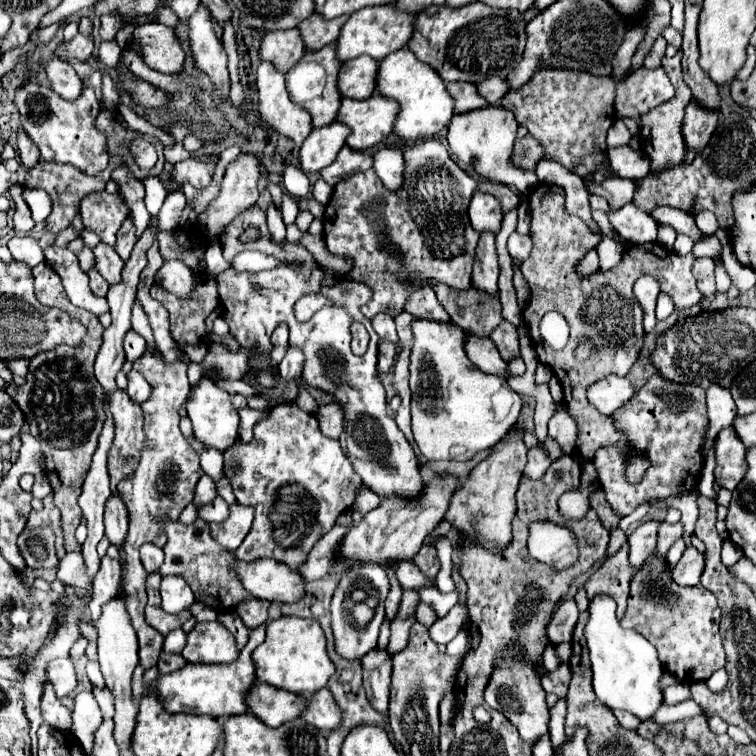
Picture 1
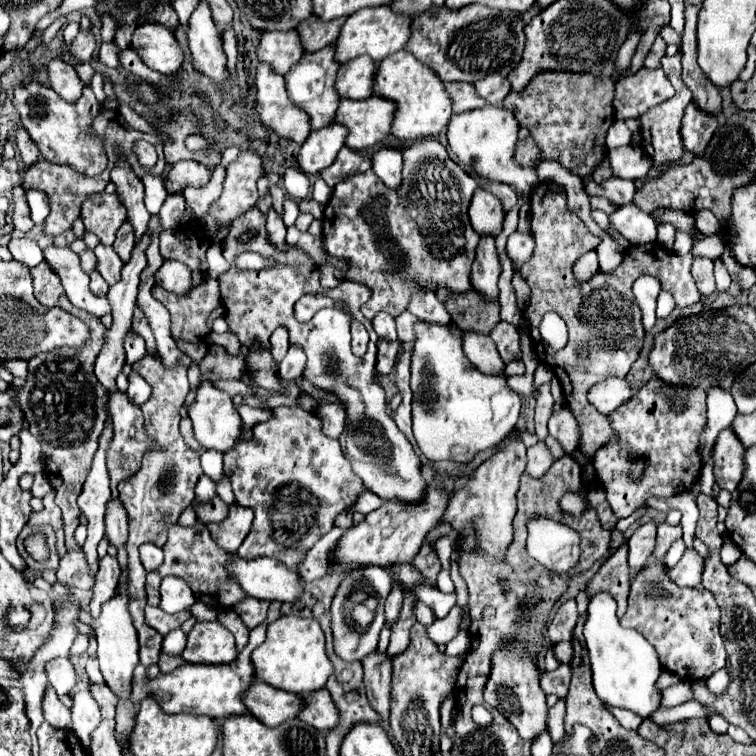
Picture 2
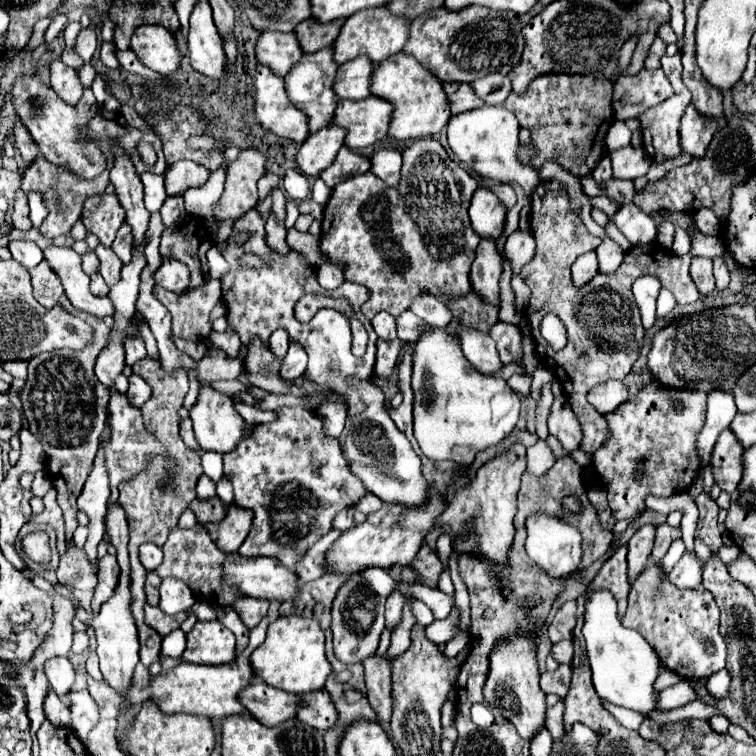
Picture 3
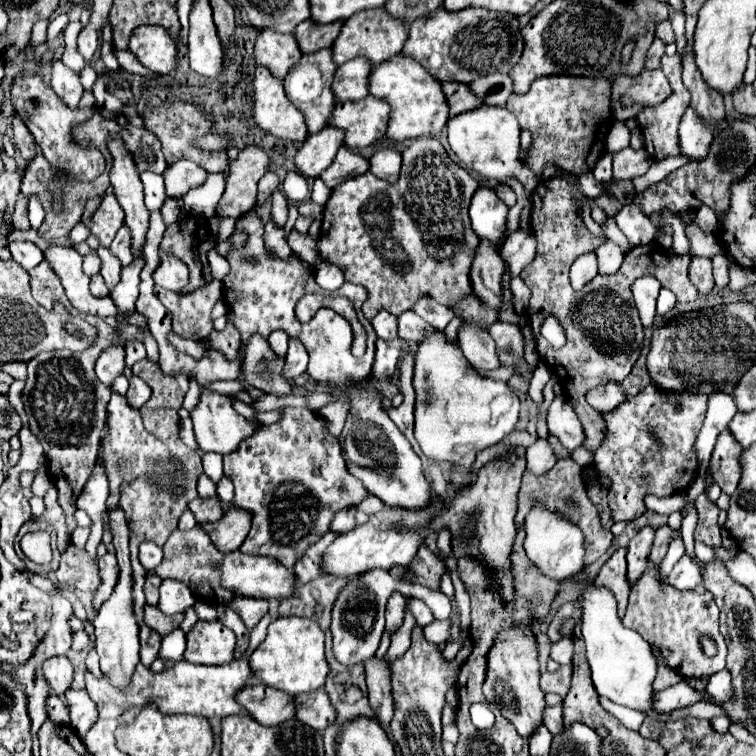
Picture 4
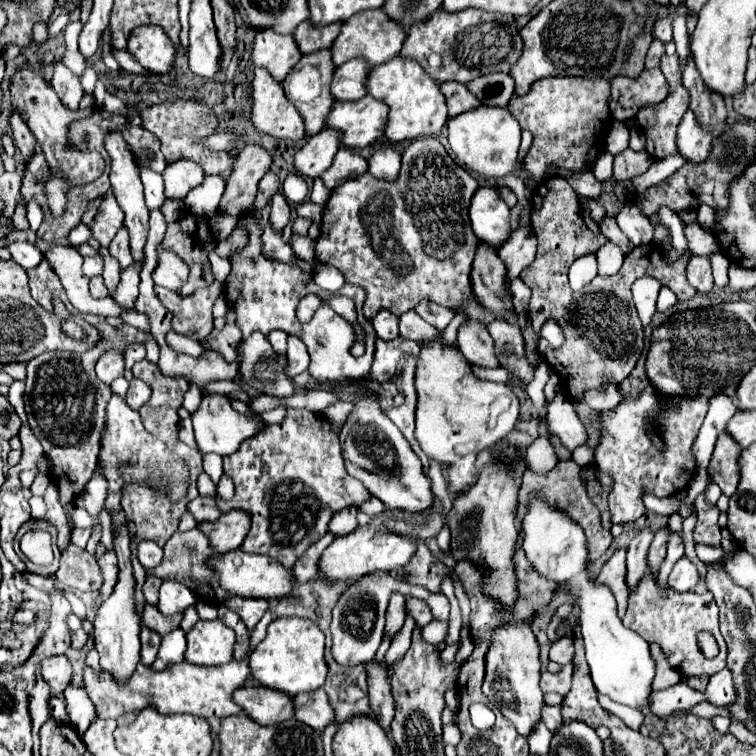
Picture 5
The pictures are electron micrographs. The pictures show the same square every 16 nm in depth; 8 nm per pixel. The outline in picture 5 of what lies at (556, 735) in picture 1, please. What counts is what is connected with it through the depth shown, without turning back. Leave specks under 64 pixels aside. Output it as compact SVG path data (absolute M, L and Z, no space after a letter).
M544 706L542 710L542 722L546 724L546 728L554 734L556 730L560 730L560 724L563 722L562 706Z

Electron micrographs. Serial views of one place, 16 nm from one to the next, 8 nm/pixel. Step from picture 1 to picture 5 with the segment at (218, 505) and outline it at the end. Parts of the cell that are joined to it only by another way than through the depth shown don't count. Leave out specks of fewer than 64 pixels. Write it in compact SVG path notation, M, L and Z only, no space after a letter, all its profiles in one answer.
M198 496L188 504L188 510L194 514L196 522L210 522L210 520L216 520L222 516L220 508L216 508L216 498Z

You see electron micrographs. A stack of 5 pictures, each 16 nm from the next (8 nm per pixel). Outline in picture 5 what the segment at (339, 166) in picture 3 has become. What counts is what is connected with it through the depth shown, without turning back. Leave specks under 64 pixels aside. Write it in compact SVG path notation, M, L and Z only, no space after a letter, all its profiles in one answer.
M340 148L332 166L320 176L322 182L326 184L326 188L336 188L338 184L342 184L344 180L352 178L352 176L360 176L368 170L368 160L362 158L360 154L348 150L348 148Z

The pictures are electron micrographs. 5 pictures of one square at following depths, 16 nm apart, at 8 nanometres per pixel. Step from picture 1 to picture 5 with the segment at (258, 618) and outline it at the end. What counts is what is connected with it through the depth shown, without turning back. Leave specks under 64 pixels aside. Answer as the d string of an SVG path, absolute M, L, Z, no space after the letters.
M232 596L232 600L228 600L226 606L238 612L238 616L242 618L248 630L252 630L268 610L266 600L252 600L252 598L240 598L240 596Z

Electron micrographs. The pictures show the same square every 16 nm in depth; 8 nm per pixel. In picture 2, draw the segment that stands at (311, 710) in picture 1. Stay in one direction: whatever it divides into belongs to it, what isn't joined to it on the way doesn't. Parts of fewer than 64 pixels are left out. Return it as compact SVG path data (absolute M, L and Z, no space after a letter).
M322 688L320 692L312 692L306 696L308 706L300 712L300 718L320 730L332 730L340 722L340 710L336 708L330 692Z

